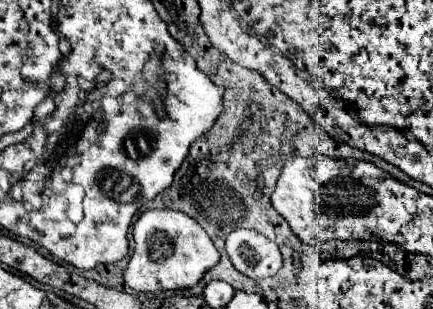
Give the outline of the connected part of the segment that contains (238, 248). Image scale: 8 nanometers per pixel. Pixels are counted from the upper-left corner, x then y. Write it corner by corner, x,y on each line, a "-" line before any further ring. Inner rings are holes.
233,230
227,234
225,250
233,266
253,280
273,276
281,268
281,252
277,244
255,230

